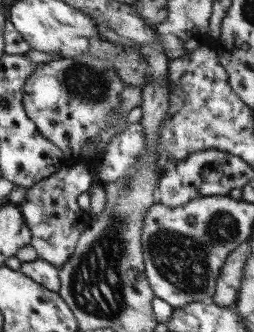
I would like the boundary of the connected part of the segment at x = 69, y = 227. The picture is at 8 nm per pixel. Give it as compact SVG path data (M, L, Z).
M63 164L47 178L32 184L24 192L23 200L16 205L30 232L30 245L39 259L59 268L71 255L78 236L87 227L89 217L76 203L76 198L88 190L91 175L81 164Z

